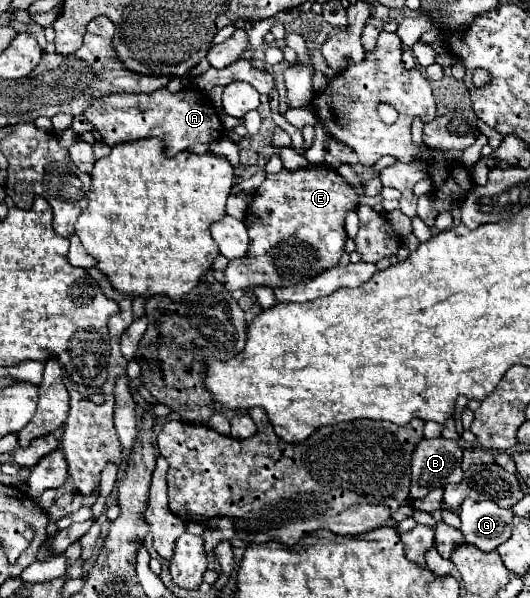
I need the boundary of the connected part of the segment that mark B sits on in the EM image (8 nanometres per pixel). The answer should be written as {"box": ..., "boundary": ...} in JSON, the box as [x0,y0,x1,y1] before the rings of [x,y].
{"box":[411,438,463,498],"boundary":[[[423,438],[411,460],[411,498],[423,498],[431,490],[463,480],[463,450],[455,440]]]}

